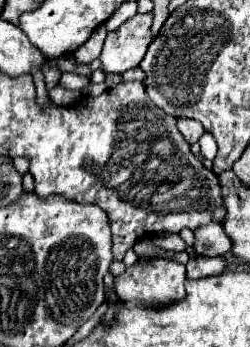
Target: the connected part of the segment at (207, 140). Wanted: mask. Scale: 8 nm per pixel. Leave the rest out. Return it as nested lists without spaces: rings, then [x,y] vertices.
[[[205,131],[205,133],[201,135],[201,139],[199,139],[199,145],[201,145],[201,155],[203,155],[205,159],[213,161],[215,155],[217,155],[217,143],[215,143],[215,137],[213,137],[209,131]]]

